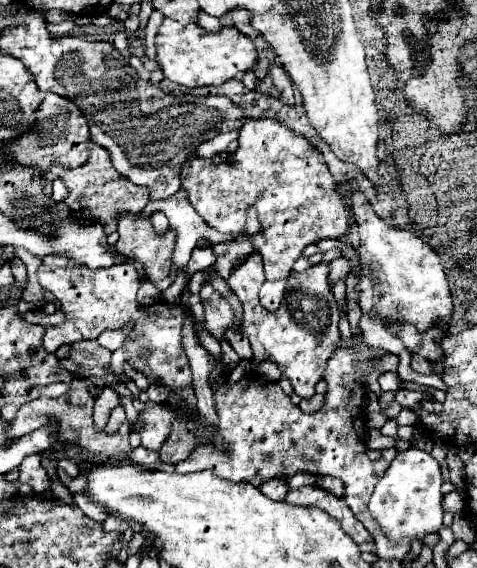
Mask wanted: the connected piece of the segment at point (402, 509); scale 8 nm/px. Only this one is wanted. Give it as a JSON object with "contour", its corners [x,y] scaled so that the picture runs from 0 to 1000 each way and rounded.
{"contour":[[[860,789],[851,796],[834,796],[822,810],[818,824],[788,852],[788,863],[776,877],[776,901],[797,919],[797,930],[822,954],[843,947],[876,947],[901,937],[918,937],[927,930],[927,838],[922,817],[889,792]]]}

